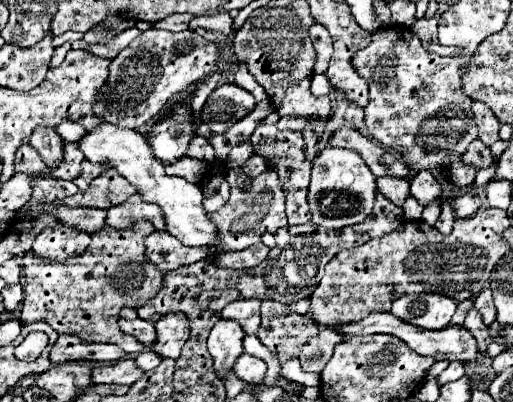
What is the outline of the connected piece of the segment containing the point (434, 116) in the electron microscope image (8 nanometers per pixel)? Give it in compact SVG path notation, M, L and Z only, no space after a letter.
M404 25L380 27L376 33L372 33L372 43L358 51L352 61L356 71L370 85L370 101L364 117L370 137L400 153L410 169L410 177L422 169L428 169L442 179L444 161L448 157L460 157L468 145L478 139L478 129L472 115L472 99L462 91L462 73L466 61L462 57L440 57L428 53L422 47L422 41Z

